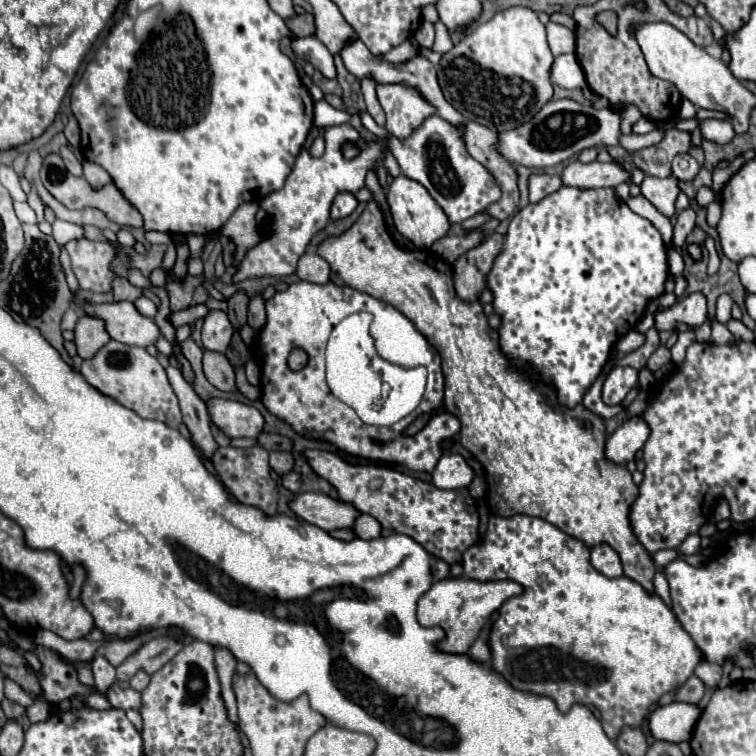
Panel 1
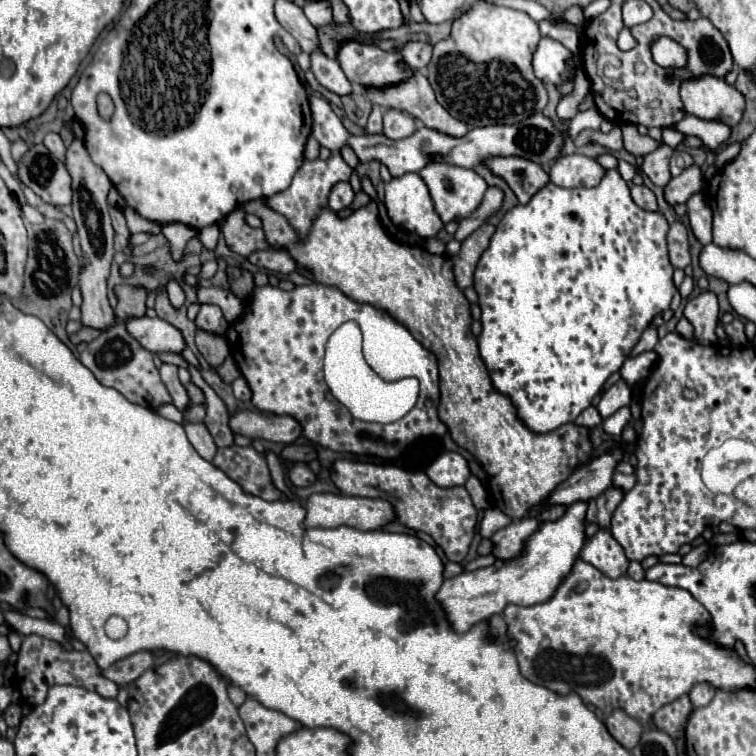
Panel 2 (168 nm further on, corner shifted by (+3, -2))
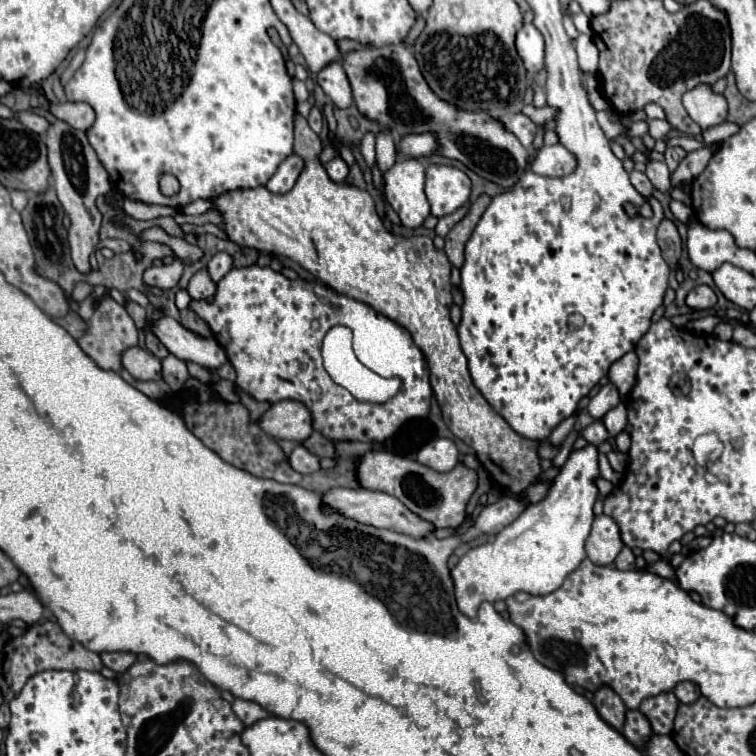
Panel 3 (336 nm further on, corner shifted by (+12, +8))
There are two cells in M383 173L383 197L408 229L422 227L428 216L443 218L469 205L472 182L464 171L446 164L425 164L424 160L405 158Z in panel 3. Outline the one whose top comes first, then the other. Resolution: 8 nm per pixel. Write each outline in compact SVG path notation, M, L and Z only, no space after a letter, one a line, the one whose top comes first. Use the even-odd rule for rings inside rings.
M405 158L402 162L395 162L392 167L383 173L383 197L389 206L400 217L401 224L408 229L422 227L428 216L431 216L430 203L425 196L425 173L424 160Z
M426 164L425 196L430 203L431 215L443 218L452 214L456 209L469 205L472 192L472 182L464 171L456 166L446 164Z

